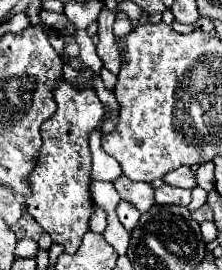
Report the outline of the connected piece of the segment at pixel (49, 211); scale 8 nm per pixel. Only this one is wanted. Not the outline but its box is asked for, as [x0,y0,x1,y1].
[23,79,105,253]

